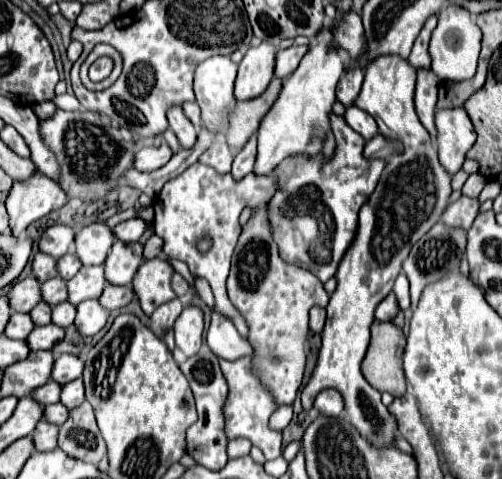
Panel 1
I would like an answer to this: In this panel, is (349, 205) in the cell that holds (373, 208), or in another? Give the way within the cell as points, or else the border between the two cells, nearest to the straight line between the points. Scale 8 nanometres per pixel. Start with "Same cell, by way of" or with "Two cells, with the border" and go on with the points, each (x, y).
Two cells, with the border (335, 277), (345, 252), (353, 243), (358, 228), (358, 215), (361, 206), (367, 202), (368, 197), (377, 187), (377, 182), (383, 173), (386, 160)

